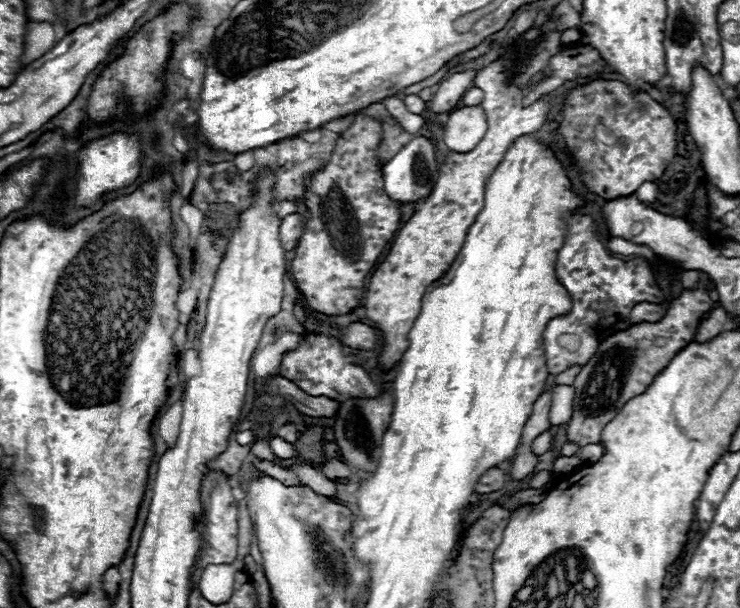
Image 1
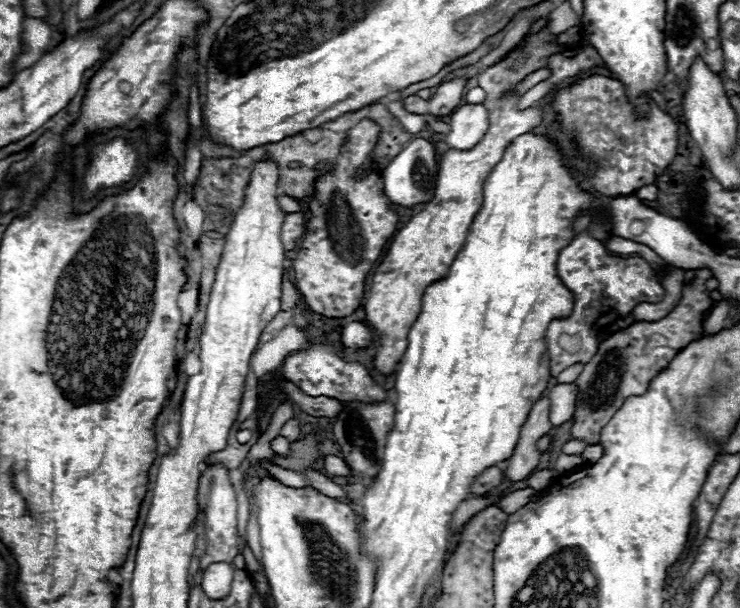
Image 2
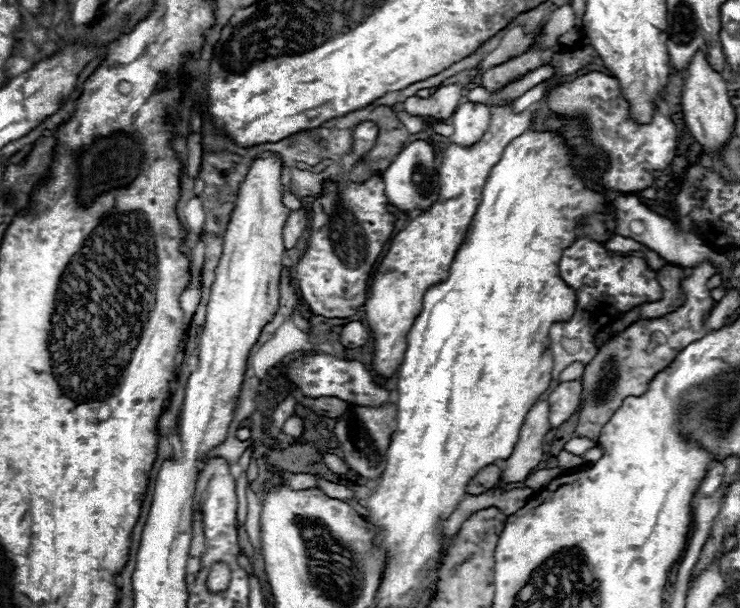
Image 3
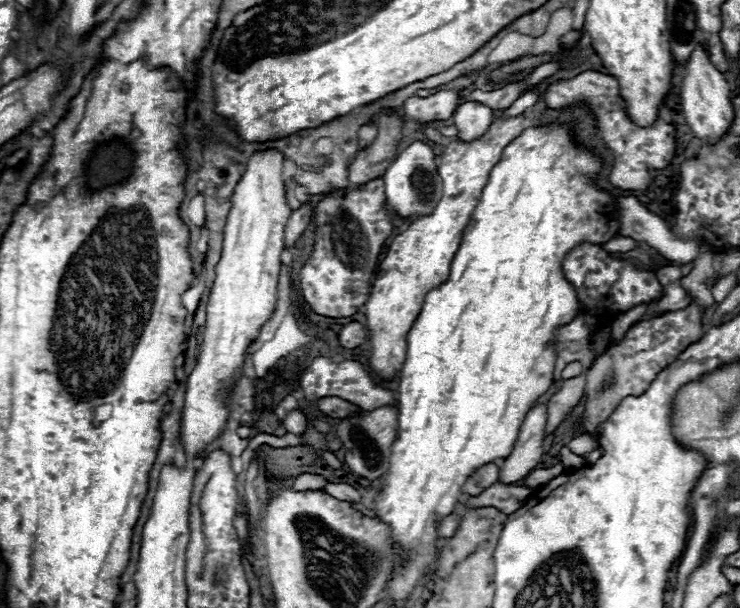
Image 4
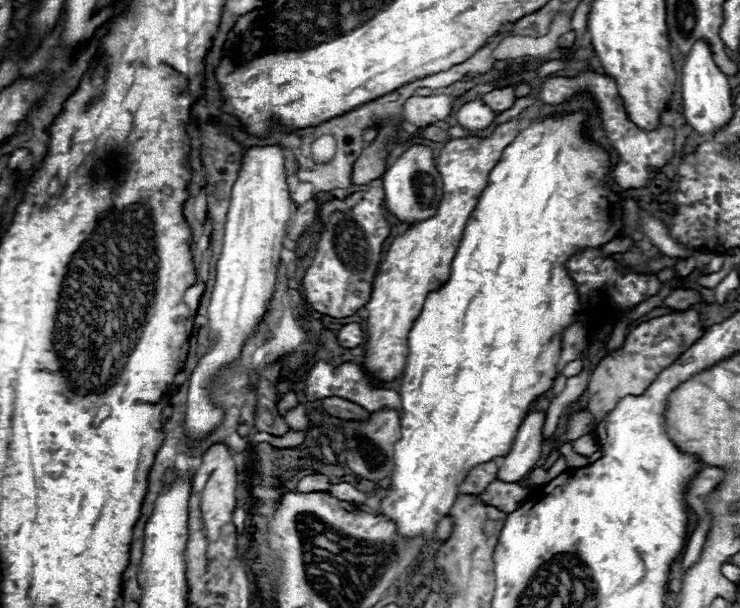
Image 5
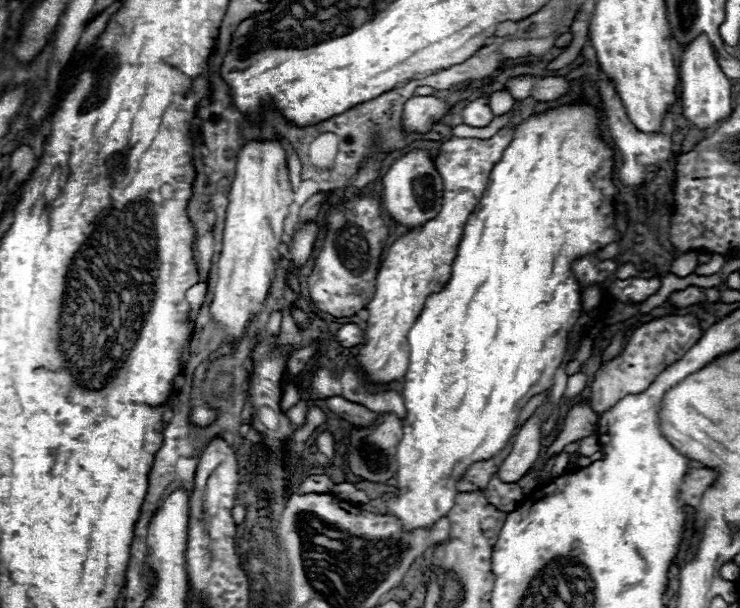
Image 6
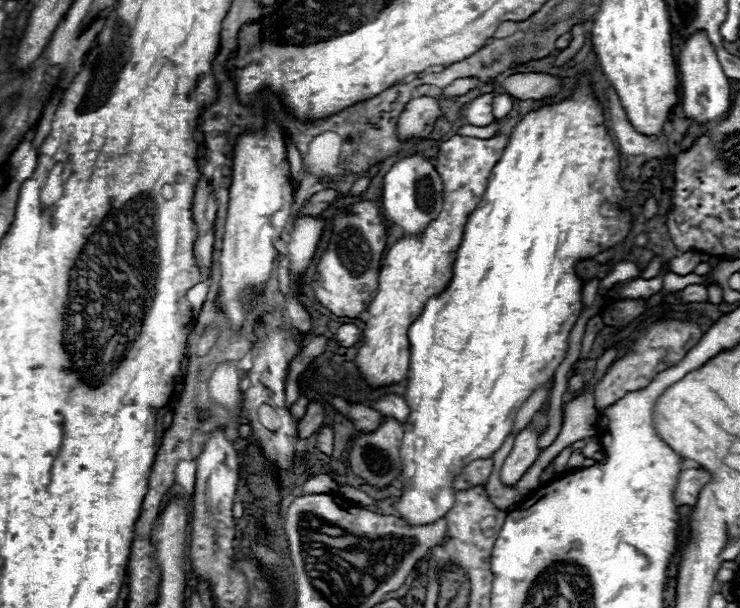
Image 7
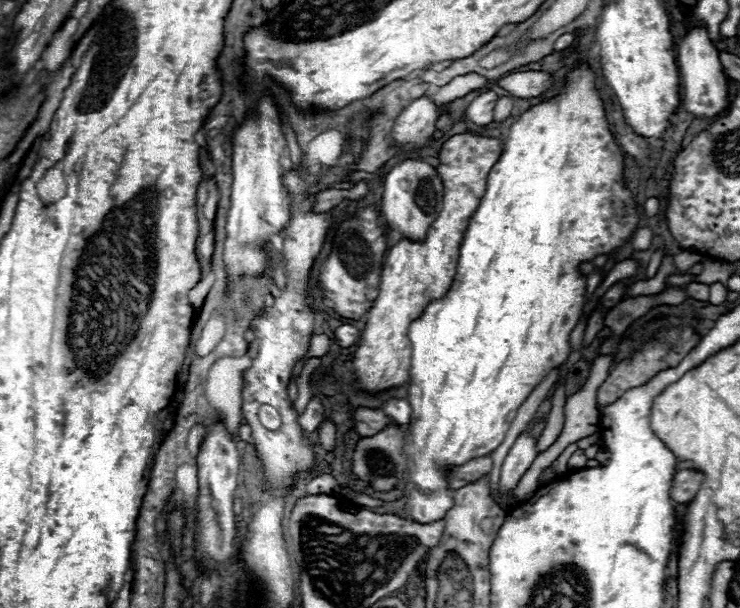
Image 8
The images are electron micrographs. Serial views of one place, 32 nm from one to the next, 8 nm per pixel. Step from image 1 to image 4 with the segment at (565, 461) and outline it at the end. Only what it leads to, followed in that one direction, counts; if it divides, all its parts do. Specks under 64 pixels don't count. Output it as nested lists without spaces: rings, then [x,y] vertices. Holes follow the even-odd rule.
[[[566,446],[560,450],[559,460],[564,464],[566,468],[582,468],[586,464],[586,460],[582,456],[576,456],[572,454]]]

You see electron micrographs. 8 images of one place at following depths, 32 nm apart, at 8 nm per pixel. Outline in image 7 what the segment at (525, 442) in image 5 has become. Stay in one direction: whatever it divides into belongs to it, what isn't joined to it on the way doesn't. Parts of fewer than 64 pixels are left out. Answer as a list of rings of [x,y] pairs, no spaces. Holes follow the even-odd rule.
[[[532,422],[516,436],[514,448],[508,454],[508,458],[504,460],[502,470],[500,470],[500,480],[504,484],[514,486],[528,472],[528,468],[536,462],[536,458],[540,454],[538,438],[540,438],[540,434],[534,430]]]

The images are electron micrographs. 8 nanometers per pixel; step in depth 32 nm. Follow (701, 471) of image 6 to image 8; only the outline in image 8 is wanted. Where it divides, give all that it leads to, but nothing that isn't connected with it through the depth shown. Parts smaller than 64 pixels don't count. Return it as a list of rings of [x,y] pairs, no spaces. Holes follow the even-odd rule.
[[[680,470],[676,472],[674,478],[674,486],[672,486],[672,500],[678,504],[688,504],[694,500],[696,492],[700,490],[700,484],[704,482],[704,474],[696,472],[696,470]]]

